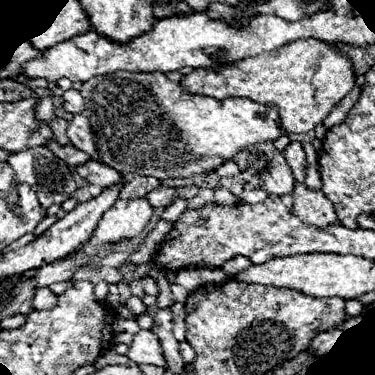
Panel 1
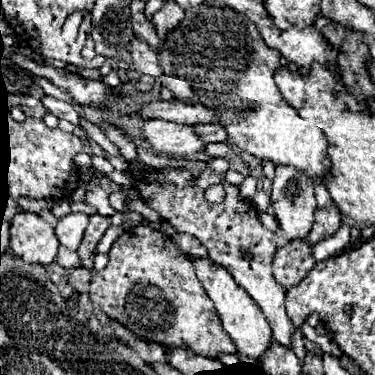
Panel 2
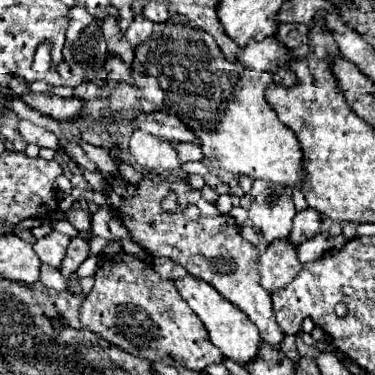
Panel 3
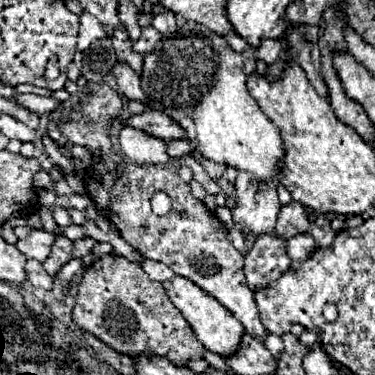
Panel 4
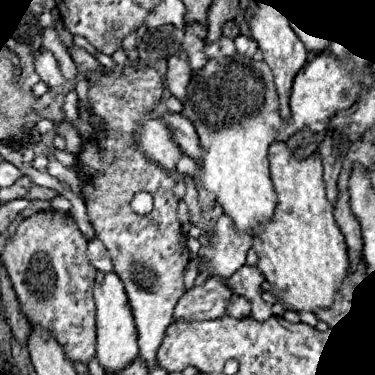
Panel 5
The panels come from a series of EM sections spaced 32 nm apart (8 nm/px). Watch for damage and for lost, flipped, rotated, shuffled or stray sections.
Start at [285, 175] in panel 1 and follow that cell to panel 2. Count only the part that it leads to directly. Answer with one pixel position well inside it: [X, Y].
[293, 205]

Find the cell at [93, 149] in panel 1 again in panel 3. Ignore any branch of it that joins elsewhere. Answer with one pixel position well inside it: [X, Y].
[142, 28]

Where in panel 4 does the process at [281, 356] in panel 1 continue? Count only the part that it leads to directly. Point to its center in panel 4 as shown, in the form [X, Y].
[131, 313]

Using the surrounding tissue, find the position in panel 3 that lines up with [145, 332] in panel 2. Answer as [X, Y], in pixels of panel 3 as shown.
[137, 352]

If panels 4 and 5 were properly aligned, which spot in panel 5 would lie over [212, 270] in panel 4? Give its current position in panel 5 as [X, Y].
[149, 288]

